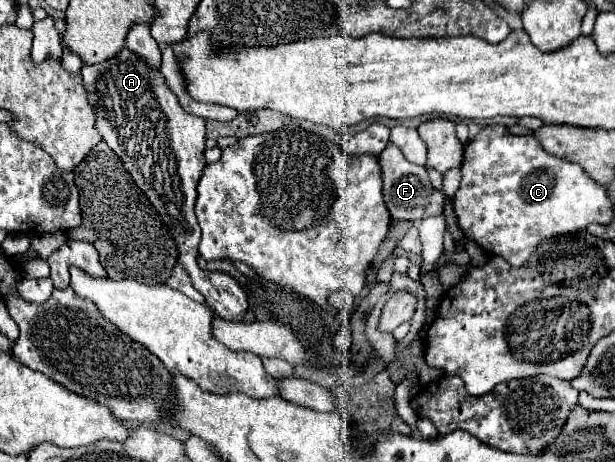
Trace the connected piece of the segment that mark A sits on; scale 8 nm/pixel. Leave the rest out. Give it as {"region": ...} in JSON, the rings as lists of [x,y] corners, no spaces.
{"region":[[[123,48],[117,56],[81,68],[89,100],[97,106],[97,130],[109,148],[123,160],[135,184],[145,192],[177,246],[177,262],[187,270],[191,284],[207,298],[209,308],[221,318],[243,320],[249,308],[245,292],[223,272],[207,272],[197,264],[201,228],[193,212],[195,186],[205,168],[205,120],[185,114],[159,72],[153,72],[137,54]]]}

